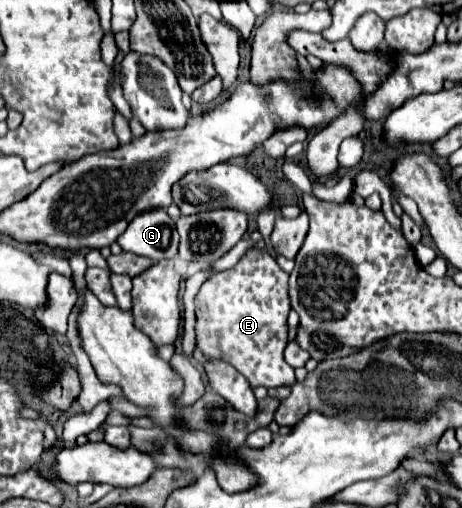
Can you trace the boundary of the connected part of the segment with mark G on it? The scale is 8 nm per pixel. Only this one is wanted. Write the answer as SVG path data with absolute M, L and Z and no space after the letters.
M149 210L139 214L139 218L127 226L127 230L117 238L117 244L125 252L159 262L177 256L179 234L175 222L165 210Z

